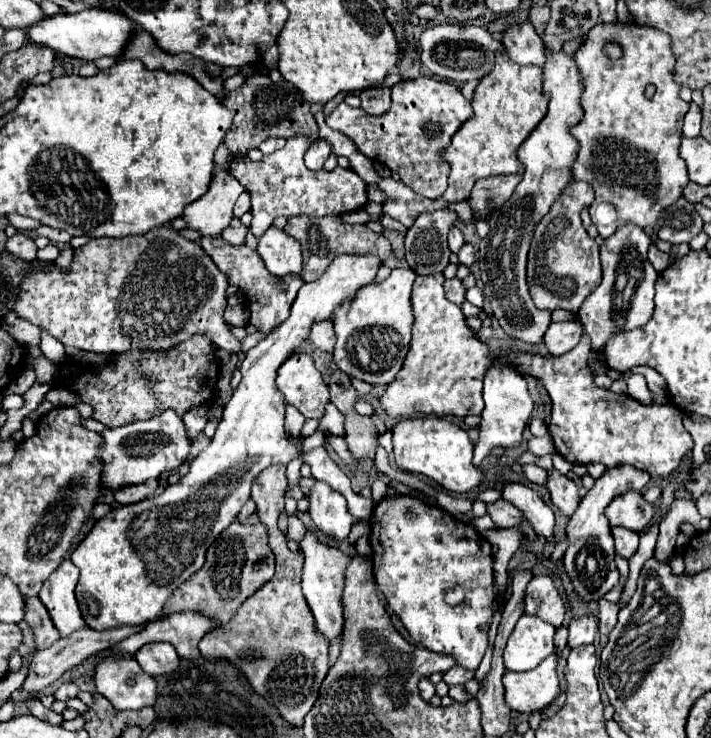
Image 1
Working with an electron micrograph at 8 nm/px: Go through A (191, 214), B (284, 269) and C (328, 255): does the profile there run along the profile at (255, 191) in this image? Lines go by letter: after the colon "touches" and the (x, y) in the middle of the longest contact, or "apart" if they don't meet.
A: touches (236, 179)
B: touches (265, 231)
C: touches (313, 217)

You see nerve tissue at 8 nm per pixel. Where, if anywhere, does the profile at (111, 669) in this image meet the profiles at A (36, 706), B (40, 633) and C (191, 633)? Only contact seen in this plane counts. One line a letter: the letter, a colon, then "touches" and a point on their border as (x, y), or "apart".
A: apart
B: apart
C: touches (124, 655)

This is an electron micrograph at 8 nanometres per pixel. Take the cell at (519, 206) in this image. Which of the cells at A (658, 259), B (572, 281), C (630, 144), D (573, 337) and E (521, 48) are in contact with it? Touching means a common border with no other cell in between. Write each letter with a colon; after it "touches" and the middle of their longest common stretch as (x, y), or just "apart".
A: apart
B: touches (529, 248)
C: touches (581, 118)
D: touches (545, 330)
E: touches (545, 61)

